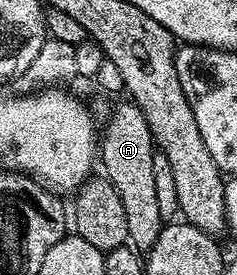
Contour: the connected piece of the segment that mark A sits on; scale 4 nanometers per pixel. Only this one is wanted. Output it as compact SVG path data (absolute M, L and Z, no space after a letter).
M123 100L110 114L106 122L106 132L100 136L100 170L109 180L124 204L124 217L128 220L128 242L139 252L148 252L156 244L164 225L156 200L155 176L152 169L156 151L154 137L144 112L135 102Z

